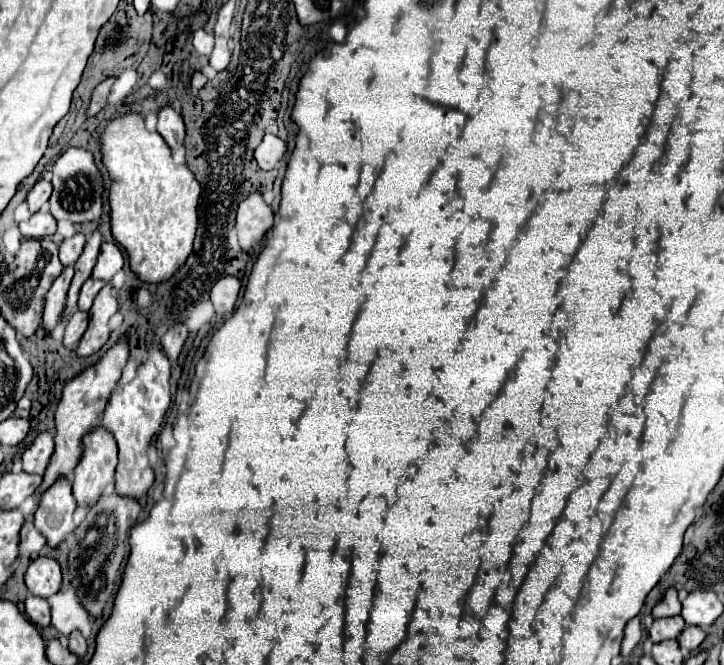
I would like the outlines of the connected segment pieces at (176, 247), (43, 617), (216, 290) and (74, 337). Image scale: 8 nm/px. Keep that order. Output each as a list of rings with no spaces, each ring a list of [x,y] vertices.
[[[173,106],[159,110],[157,132],[145,128],[141,114],[129,112],[111,120],[99,136],[101,162],[111,178],[111,232],[117,244],[127,250],[131,270],[145,282],[171,278],[193,248],[201,186],[187,164],[175,164],[171,158],[171,150],[183,144],[183,138],[183,116]]]
[[[27,596],[25,600],[25,612],[29,616],[29,620],[37,626],[49,626],[51,622],[51,614],[49,614],[49,604],[45,598],[39,596]]]
[[[223,276],[221,280],[213,284],[209,296],[217,314],[225,316],[233,312],[237,296],[239,296],[239,288],[241,288],[241,280],[235,276]]]
[[[81,310],[73,312],[73,316],[69,318],[69,322],[65,326],[63,344],[65,346],[77,346],[77,342],[81,340],[81,336],[87,330],[87,322],[89,322],[89,314],[87,312],[81,312]]]

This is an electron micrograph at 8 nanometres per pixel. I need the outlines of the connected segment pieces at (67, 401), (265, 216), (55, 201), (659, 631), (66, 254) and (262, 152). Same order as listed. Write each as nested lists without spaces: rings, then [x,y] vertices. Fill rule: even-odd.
[[[127,334],[121,336],[117,340],[115,346],[111,346],[99,362],[95,362],[93,366],[89,366],[87,370],[83,370],[81,374],[77,374],[73,380],[69,380],[63,388],[63,396],[57,404],[57,412],[55,412],[55,424],[57,424],[57,434],[55,434],[55,452],[49,460],[49,466],[43,474],[43,482],[41,488],[35,492],[37,496],[49,488],[49,484],[53,480],[57,480],[57,476],[69,476],[83,452],[83,444],[81,438],[91,432],[95,426],[101,424],[101,412],[105,410],[105,404],[109,402],[111,390],[115,388],[117,380],[121,378],[121,370],[127,364],[127,356],[129,356],[129,344],[127,344]]]
[[[259,192],[247,196],[237,208],[237,232],[239,244],[243,250],[251,250],[255,242],[259,242],[265,232],[273,226],[273,210],[265,204]]]
[[[67,148],[67,152],[53,164],[53,194],[49,198],[51,214],[55,220],[71,220],[77,224],[101,218],[101,194],[103,176],[91,156],[91,152],[81,148]]]
[[[681,616],[657,618],[649,628],[649,636],[653,642],[661,642],[661,640],[677,638],[683,632],[683,628],[685,628],[685,620],[681,620]]]
[[[77,232],[75,236],[71,236],[71,238],[67,238],[67,240],[61,242],[61,246],[59,246],[59,258],[61,258],[63,266],[69,266],[69,264],[75,264],[77,262],[77,258],[83,252],[85,240],[87,240],[85,234]]]
[[[265,134],[261,144],[255,148],[255,160],[261,170],[273,170],[281,162],[285,150],[287,150],[287,146],[281,138],[277,138],[273,134]]]

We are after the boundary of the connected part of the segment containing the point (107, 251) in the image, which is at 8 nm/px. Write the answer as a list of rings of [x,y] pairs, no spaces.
[[[103,242],[97,264],[93,268],[93,278],[109,282],[123,268],[123,264],[125,264],[123,250],[113,242]]]

